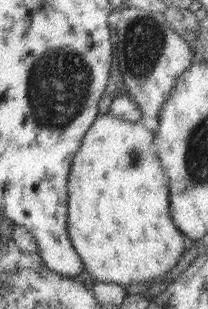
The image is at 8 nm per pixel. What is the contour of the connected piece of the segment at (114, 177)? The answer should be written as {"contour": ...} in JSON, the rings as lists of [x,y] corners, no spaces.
{"contour":[[[112,112],[98,114],[88,131],[84,134],[81,141],[80,149],[77,149],[76,155],[73,157],[70,173],[68,176],[68,236],[72,241],[72,246],[80,261],[84,263],[84,271],[90,275],[95,281],[108,282],[122,286],[125,290],[130,285],[146,283],[150,279],[162,277],[172,270],[180,261],[181,257],[186,253],[186,249],[192,245],[192,241],[186,238],[178,227],[172,222],[172,213],[169,206],[169,181],[168,176],[164,173],[160,165],[159,157],[156,153],[156,146],[153,144],[154,132],[144,128],[140,122],[126,121],[124,118],[116,117]]]}

